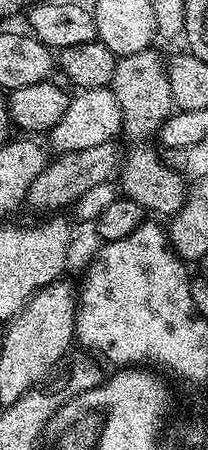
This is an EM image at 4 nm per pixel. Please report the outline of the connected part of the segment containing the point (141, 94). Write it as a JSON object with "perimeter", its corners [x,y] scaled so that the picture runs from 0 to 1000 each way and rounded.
{"perimeter":[[[721,107],[688,116],[649,116],[649,124],[567,129],[553,142],[538,204],[553,222],[572,222],[572,240],[591,256],[591,298],[620,307],[716,307],[750,300],[798,260],[793,227],[827,220],[822,187],[798,131]]]}

